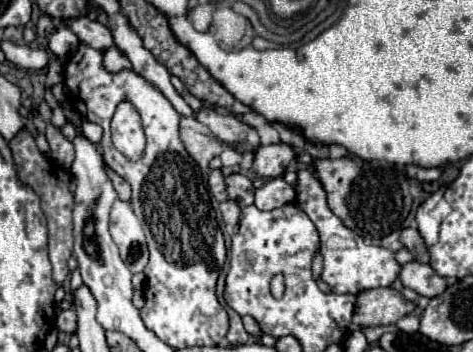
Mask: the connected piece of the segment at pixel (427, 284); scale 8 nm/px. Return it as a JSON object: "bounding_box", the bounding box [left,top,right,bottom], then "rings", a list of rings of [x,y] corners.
{"bounding_box":[400,260,446,298],"rings":[[[416,260],[402,266],[400,280],[404,286],[408,286],[414,292],[418,292],[420,296],[428,296],[428,298],[434,298],[434,296],[442,294],[442,290],[446,290],[446,278],[436,274],[430,264],[420,264]]]}

